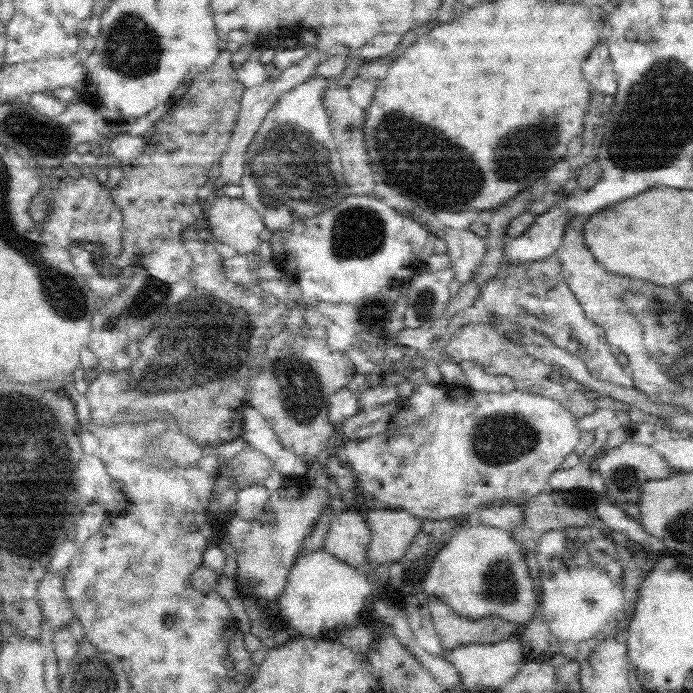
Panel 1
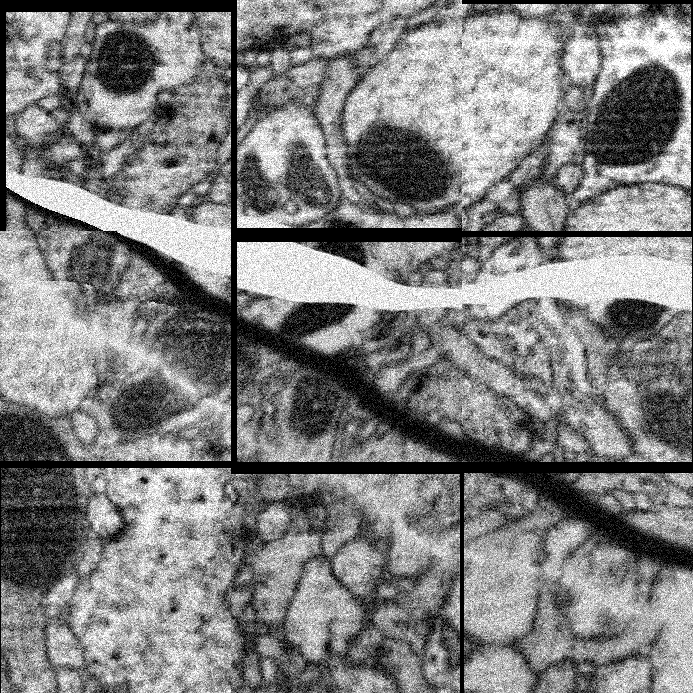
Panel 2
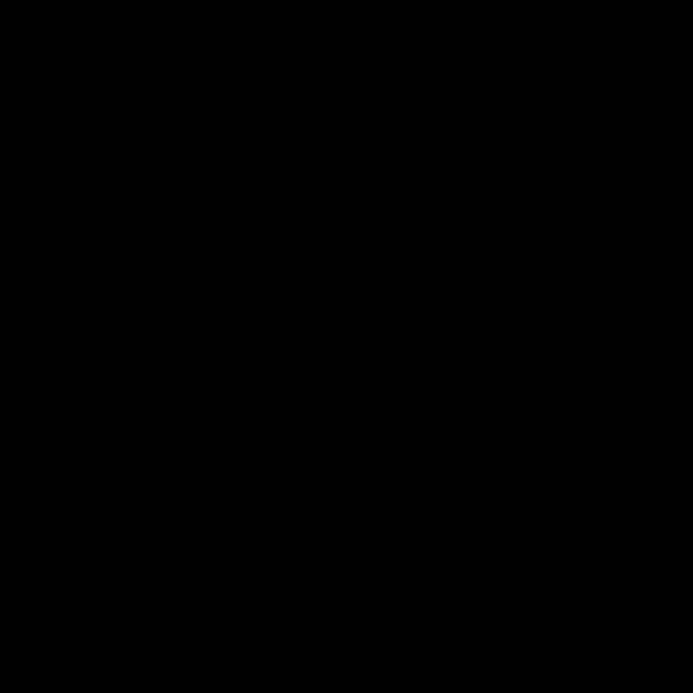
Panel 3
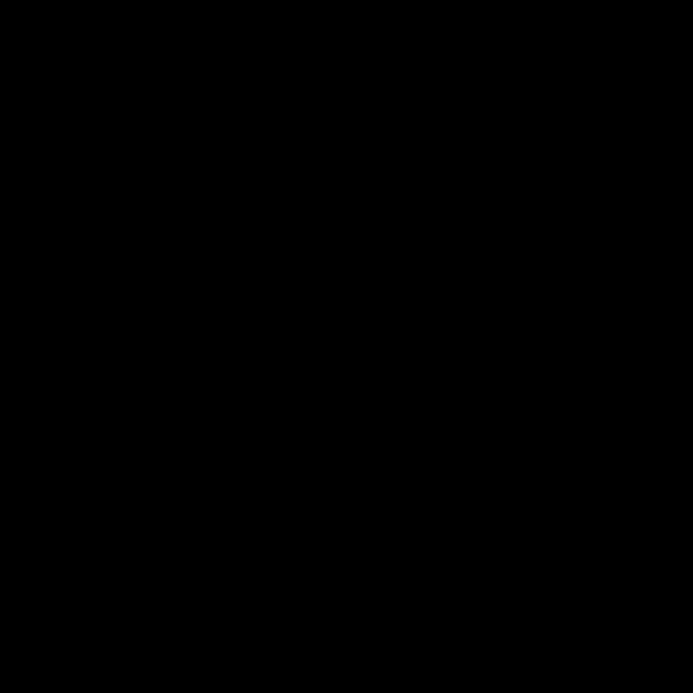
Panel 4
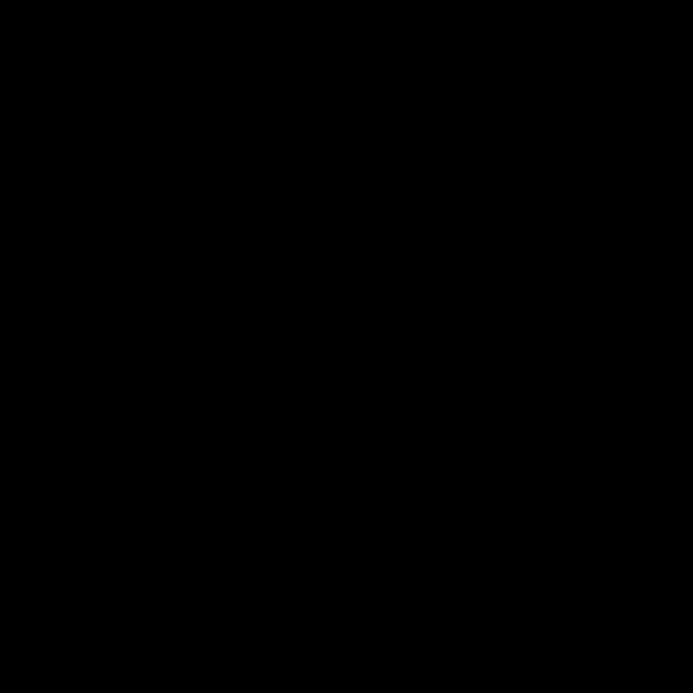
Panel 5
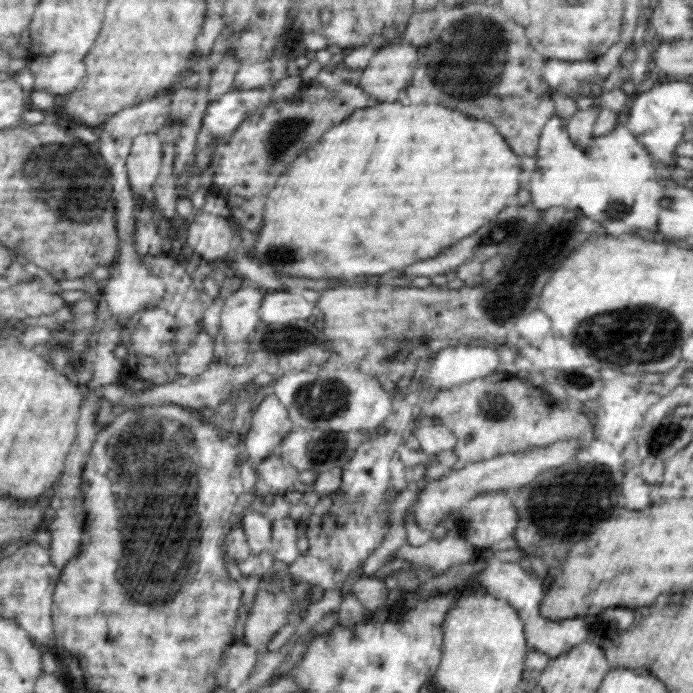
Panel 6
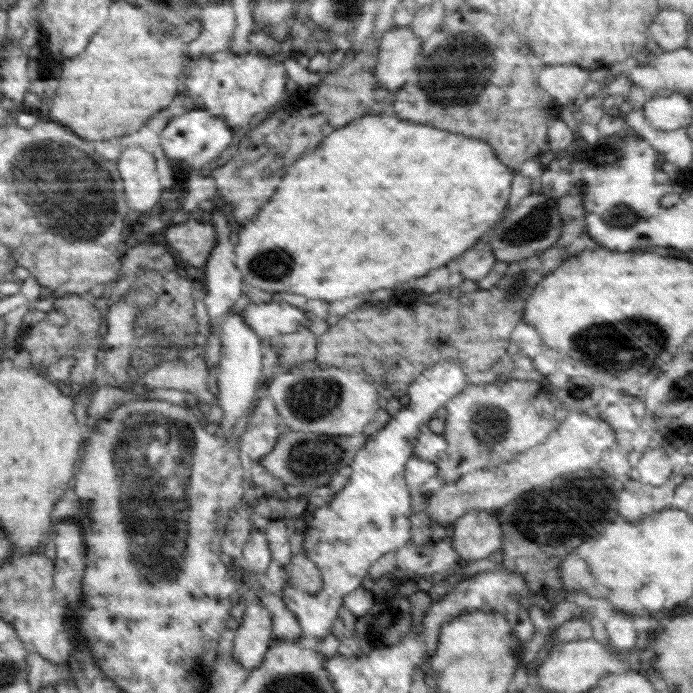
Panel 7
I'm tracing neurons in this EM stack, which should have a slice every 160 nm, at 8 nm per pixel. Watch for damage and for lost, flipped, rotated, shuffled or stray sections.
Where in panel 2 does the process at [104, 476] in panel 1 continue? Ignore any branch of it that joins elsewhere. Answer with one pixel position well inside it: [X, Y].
[103, 516]

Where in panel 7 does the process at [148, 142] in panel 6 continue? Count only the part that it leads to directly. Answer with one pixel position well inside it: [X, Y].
[138, 170]

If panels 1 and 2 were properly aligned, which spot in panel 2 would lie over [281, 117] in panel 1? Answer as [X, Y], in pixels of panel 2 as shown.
[271, 112]

